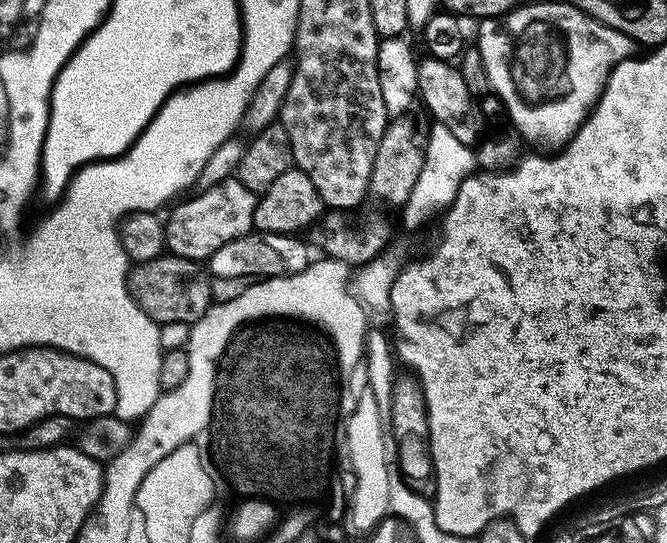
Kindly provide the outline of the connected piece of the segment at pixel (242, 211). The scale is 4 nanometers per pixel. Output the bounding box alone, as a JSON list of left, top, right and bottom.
[164,178,257,261]

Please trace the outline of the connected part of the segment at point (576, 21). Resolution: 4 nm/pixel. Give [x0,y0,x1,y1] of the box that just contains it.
[479,2,634,150]

